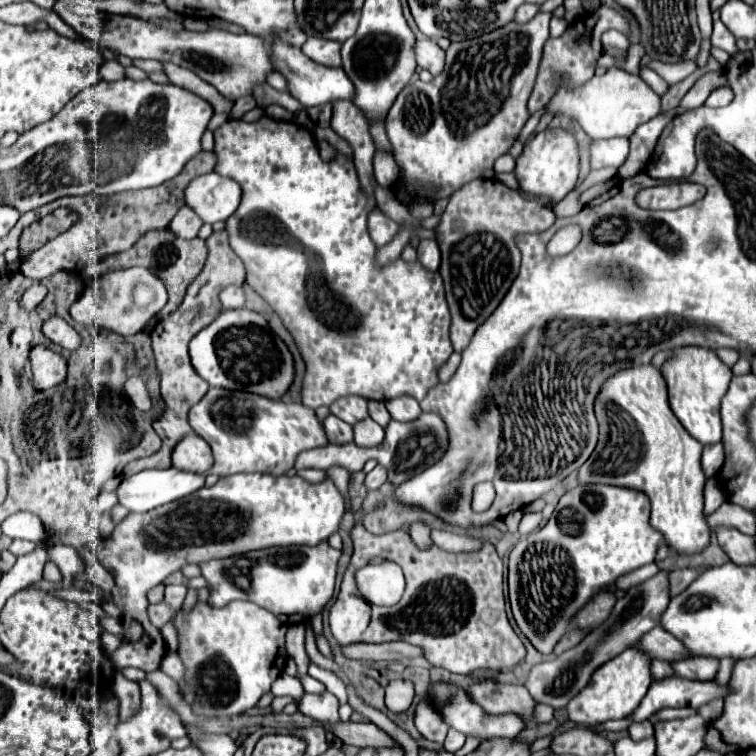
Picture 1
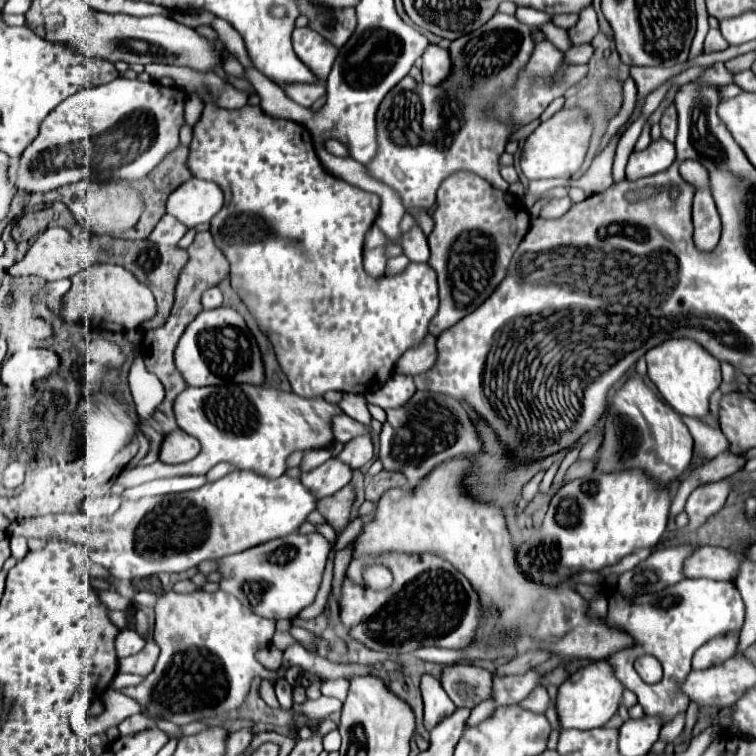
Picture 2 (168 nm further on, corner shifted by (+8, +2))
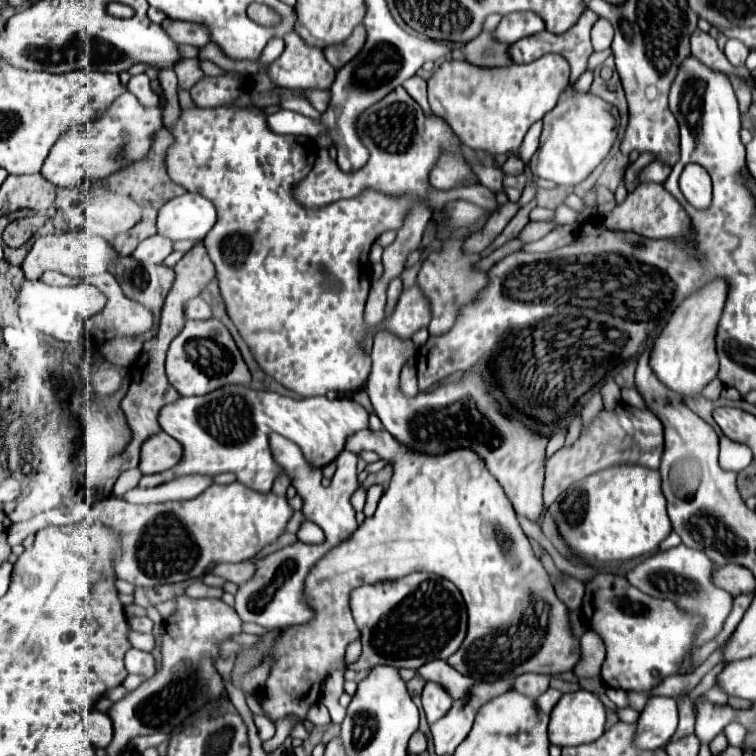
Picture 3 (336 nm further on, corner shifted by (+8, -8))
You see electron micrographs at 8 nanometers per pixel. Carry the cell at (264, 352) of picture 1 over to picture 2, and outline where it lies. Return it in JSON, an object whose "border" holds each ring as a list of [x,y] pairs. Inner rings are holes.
{"border":[[[232,307],[202,311],[178,341],[174,363],[188,385],[224,385],[224,383],[264,383],[264,361],[254,335],[248,331],[242,315]]]}

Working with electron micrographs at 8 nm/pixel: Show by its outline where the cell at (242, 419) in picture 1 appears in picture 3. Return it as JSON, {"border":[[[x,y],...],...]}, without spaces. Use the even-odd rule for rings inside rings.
{"border":[[[226,385],[208,395],[180,397],[176,403],[164,405],[160,409],[160,429],[164,433],[168,433],[170,437],[174,437],[184,447],[184,455],[182,455],[180,463],[176,467],[170,467],[168,471],[154,473],[154,475],[142,475],[140,487],[156,487],[170,479],[176,479],[180,475],[190,475],[190,473],[218,475],[218,473],[230,471],[246,487],[266,493],[272,489],[274,479],[280,477],[280,465],[274,461],[274,457],[270,453],[270,445],[268,445],[270,433],[280,433],[282,437],[294,441],[302,449],[304,459],[308,459],[308,463],[312,463],[312,467],[324,467],[338,457],[338,453],[344,449],[344,443],[350,435],[354,435],[356,431],[366,429],[366,427],[368,427],[368,411],[350,397],[336,397],[332,401],[328,397],[292,399],[292,397],[284,397],[284,395],[278,395],[272,391],[254,391],[246,385]]]}

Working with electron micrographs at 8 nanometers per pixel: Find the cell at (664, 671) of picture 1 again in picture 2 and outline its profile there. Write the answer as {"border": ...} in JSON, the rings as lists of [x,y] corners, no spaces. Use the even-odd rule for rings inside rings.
{"border":[[[682,579],[680,583],[662,589],[660,593],[642,595],[636,599],[622,599],[616,595],[616,589],[608,593],[608,625],[626,629],[636,641],[636,647],[618,651],[606,661],[614,667],[616,677],[638,697],[646,715],[660,717],[662,725],[670,723],[676,715],[686,713],[688,699],[682,697],[676,689],[690,673],[690,661],[696,649],[708,643],[714,637],[740,633],[746,617],[746,607],[742,603],[740,591],[734,581],[712,581],[712,579]],[[642,655],[654,655],[662,669],[664,677],[660,683],[648,685],[640,679],[634,669],[634,661]]]}

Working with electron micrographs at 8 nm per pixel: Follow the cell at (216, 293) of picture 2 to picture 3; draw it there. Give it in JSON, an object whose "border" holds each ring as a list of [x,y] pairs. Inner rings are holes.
{"border":[[[194,297],[194,299],[186,301],[184,317],[186,319],[208,319],[208,317],[212,317],[212,311],[206,301],[202,301],[200,297]]]}

